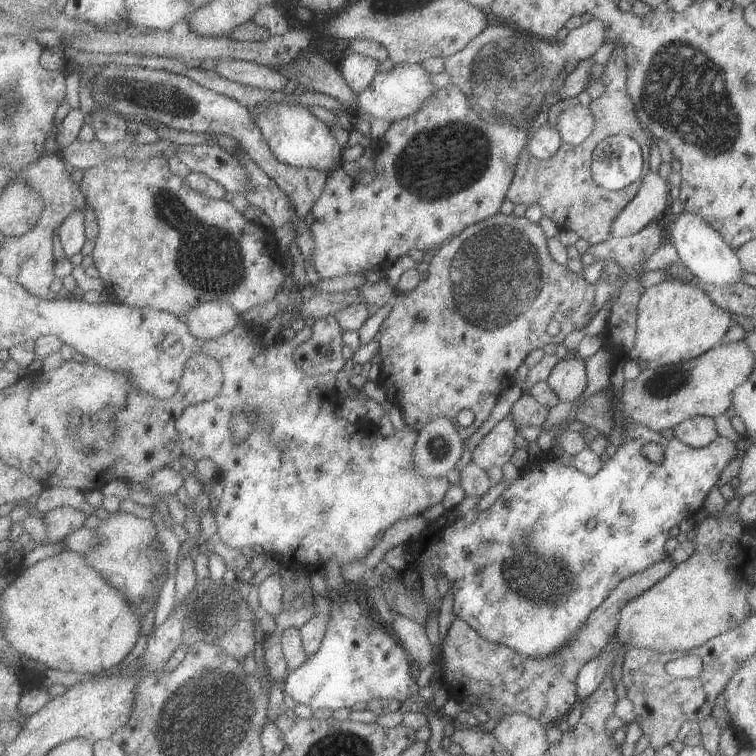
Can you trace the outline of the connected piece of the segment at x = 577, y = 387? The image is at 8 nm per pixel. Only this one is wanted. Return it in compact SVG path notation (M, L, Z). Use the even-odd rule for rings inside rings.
M570 354L567 358L558 361L546 381L560 401L573 403L586 390L585 361L575 354Z

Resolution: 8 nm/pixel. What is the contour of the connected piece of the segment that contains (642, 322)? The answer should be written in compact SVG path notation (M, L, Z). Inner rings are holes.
M666 279L641 294L637 306L633 356L658 366L698 358L723 343L726 332L734 324L730 315L728 311L716 306L700 286Z

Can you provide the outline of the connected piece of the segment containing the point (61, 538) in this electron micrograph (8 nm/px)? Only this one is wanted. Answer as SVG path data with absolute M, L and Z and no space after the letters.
M63 505L48 512L44 519L48 524L48 530L50 530L48 543L58 544L58 542L64 542L76 530L84 528L88 516L74 506Z

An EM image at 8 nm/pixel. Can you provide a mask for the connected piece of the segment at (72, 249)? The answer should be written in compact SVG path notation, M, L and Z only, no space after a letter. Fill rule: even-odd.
M74 210L74 214L66 218L59 228L59 235L68 258L80 252L83 257L91 255L97 244L97 241L88 238L87 214L82 210Z

